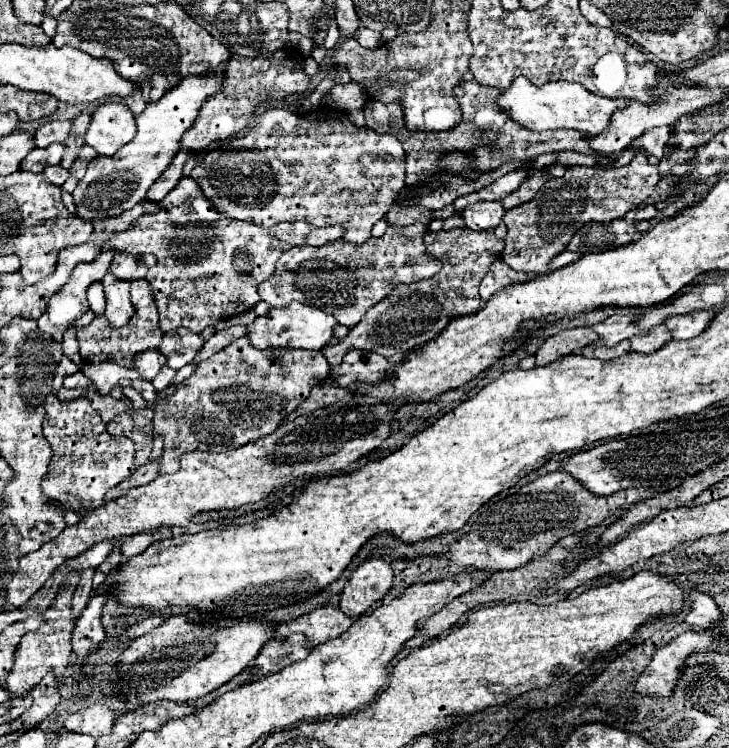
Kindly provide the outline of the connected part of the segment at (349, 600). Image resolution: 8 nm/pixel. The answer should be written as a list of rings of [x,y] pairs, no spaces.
[[[371,556],[351,574],[343,594],[339,608],[351,616],[359,618],[367,612],[377,600],[381,600],[393,586],[393,568],[381,556]]]

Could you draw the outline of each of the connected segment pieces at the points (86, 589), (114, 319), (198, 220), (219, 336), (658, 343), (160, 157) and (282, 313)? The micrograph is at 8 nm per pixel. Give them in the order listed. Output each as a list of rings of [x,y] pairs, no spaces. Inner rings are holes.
[[[87,568],[81,572],[81,580],[75,588],[75,594],[73,594],[73,600],[71,600],[71,608],[73,608],[73,618],[77,620],[83,612],[83,606],[89,602],[91,598],[91,592],[93,592],[93,574],[95,574],[95,568]]]
[[[105,274],[103,280],[103,290],[107,298],[107,310],[105,316],[111,326],[123,326],[131,318],[131,312],[135,312],[131,300],[129,300],[129,282],[119,280],[113,274]]]
[[[183,176],[179,184],[161,200],[159,212],[139,218],[127,232],[109,238],[101,250],[119,250],[131,254],[155,254],[157,264],[148,269],[147,280],[157,300],[161,332],[187,328],[199,334],[219,320],[251,310],[259,302],[257,286],[271,276],[277,258],[293,246],[323,246],[343,238],[341,224],[317,228],[307,222],[277,224],[275,232],[251,222],[239,222],[209,210],[197,182]]]
[[[233,326],[233,328],[227,328],[227,330],[221,330],[221,332],[215,332],[209,340],[205,340],[203,348],[199,350],[199,354],[195,356],[193,364],[199,364],[203,360],[207,360],[209,356],[213,356],[215,352],[223,350],[225,346],[229,346],[229,342],[233,342],[235,338],[241,338],[245,336],[245,328],[243,326]]]
[[[655,326],[645,336],[643,334],[641,336],[633,336],[631,338],[631,350],[643,352],[643,354],[651,354],[651,352],[657,352],[659,348],[663,348],[669,340],[671,340],[671,330],[667,330],[667,326]]]
[[[223,72],[187,76],[163,98],[147,104],[143,114],[137,116],[137,136],[129,144],[119,148],[115,156],[99,156],[89,164],[83,180],[73,192],[77,216],[89,222],[105,220],[111,216],[119,216],[121,212],[141,202],[149,186],[163,174],[163,170],[171,164],[173,156],[181,150],[181,138],[187,128],[191,128],[197,120],[203,102],[221,92],[223,80]]]
[[[291,302],[283,308],[269,308],[265,316],[255,318],[247,326],[249,344],[257,350],[277,350],[277,348],[305,348],[305,350],[321,350],[333,336],[335,318],[327,312],[321,312],[315,306],[307,306],[301,302]]]

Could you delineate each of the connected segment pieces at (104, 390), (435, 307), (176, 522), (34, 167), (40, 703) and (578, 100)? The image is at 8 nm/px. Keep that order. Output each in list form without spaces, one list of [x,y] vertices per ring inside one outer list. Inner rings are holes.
[[[83,364],[81,366],[81,372],[93,382],[93,386],[97,388],[99,394],[109,394],[109,390],[119,384],[119,380],[123,378],[129,378],[129,380],[143,380],[143,376],[135,370],[129,370],[129,368],[123,368],[119,364]]]
[[[451,228],[447,232],[429,232],[425,236],[425,244],[431,256],[443,260],[443,270],[431,280],[421,280],[409,286],[401,284],[399,288],[393,288],[387,298],[375,304],[375,308],[369,308],[363,320],[351,328],[341,342],[335,346],[325,346],[321,350],[329,366],[339,366],[351,348],[377,352],[387,360],[399,360],[415,346],[435,340],[453,318],[475,314],[479,310],[479,284],[487,274],[491,262],[501,256],[503,242],[495,238],[491,230],[473,232],[469,228]]]
[[[361,398],[361,404],[331,404],[325,408],[315,410],[313,414],[299,416],[293,422],[285,422],[279,426],[277,432],[263,436],[255,442],[245,444],[243,448],[235,448],[223,454],[217,452],[185,452],[181,460],[181,470],[175,474],[163,474],[157,476],[153,482],[145,486],[133,488],[127,496],[121,496],[113,502],[107,502],[103,508],[97,508],[95,512],[83,514],[81,522],[77,526],[67,526],[55,540],[43,544],[37,552],[31,552],[19,560],[19,572],[14,574],[12,581],[7,586],[6,604],[1,612],[7,612],[23,606],[45,582],[47,578],[69,558],[79,556],[81,552],[89,550],[93,544],[119,538],[119,536],[133,536],[139,532],[149,532],[159,526],[189,526],[189,522],[201,514],[211,510],[231,510],[239,508],[243,504],[253,504],[263,500],[273,490],[285,488],[289,482],[303,478],[303,476],[329,476],[331,472],[339,472],[347,468],[349,464],[357,462],[359,458],[367,456],[369,452],[375,452],[385,438],[391,434],[391,424],[385,422],[385,416],[389,414],[389,404],[377,398]]]
[[[51,144],[47,148],[35,148],[33,152],[29,152],[23,158],[19,168],[21,170],[29,170],[29,172],[43,172],[47,166],[61,162],[63,150],[65,150],[63,144]]]
[[[49,672],[49,674],[35,686],[35,690],[33,690],[31,694],[33,694],[33,706],[31,706],[25,714],[21,714],[17,720],[11,722],[11,732],[39,724],[41,720],[45,720],[45,718],[55,710],[55,706],[57,706],[59,700],[61,700],[55,674]]]
[[[517,78],[515,84],[507,90],[503,90],[499,98],[499,106],[509,112],[509,116],[521,124],[523,128],[543,132],[543,130],[579,130],[585,134],[601,134],[603,128],[609,126],[611,114],[619,108],[625,108],[629,104],[627,98],[603,98],[597,94],[591,94],[581,84],[575,82],[549,82],[541,88],[533,86],[527,78]]]

